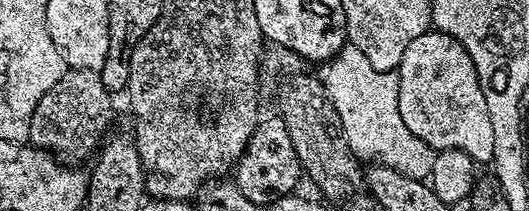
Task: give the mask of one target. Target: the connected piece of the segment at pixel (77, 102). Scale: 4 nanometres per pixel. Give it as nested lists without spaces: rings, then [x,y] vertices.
[[[67,68],[49,91],[41,97],[37,111],[30,121],[29,142],[35,148],[47,151],[70,153],[74,147],[90,147],[96,136],[102,132],[108,121],[106,119],[111,107],[111,90],[104,87],[99,70],[90,68]]]

